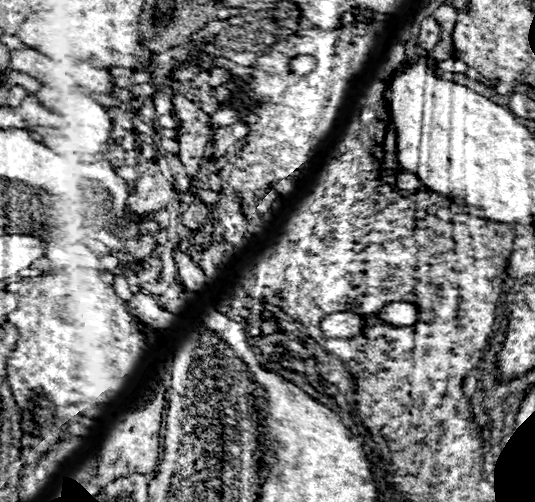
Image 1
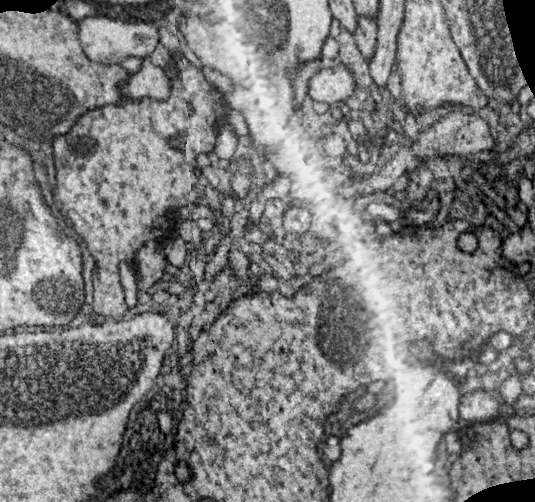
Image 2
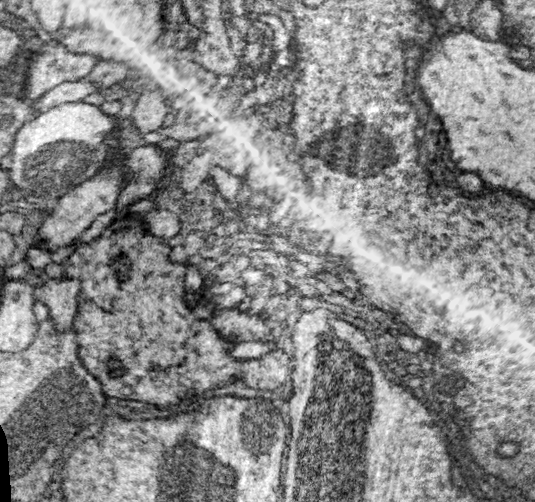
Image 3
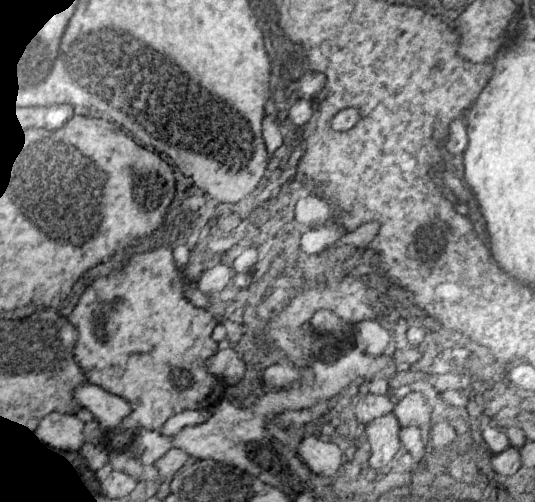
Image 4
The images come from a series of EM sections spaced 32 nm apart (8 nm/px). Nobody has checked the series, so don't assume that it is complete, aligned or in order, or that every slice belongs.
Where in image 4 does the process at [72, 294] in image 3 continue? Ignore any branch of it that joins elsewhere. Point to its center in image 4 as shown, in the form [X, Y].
[109, 409]

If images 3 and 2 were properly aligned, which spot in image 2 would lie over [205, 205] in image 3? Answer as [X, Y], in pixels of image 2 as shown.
[250, 177]

